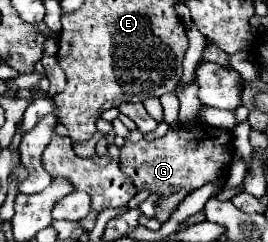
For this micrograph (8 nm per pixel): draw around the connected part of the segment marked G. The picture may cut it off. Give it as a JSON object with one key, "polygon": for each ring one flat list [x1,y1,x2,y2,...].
{"polygon":[[194,122,188,128,176,128,176,132,172,134,172,130,156,140,140,140,140,142,126,142,120,148,120,168,134,180,134,186,140,188,148,188,150,192,160,192,164,198,158,202,156,208,156,218,160,222,166,222,170,218,170,214,176,210,176,206,196,188,208,184,208,182,216,182,216,180,224,180,228,170,230,170,230,160,234,156,234,144,232,144,232,134,228,134,226,130,218,130,218,128,208,128,204,124]]}

